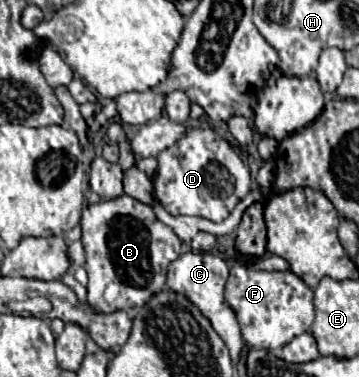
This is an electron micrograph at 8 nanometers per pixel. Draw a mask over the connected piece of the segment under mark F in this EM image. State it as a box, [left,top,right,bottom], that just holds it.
[226,265,314,349]

